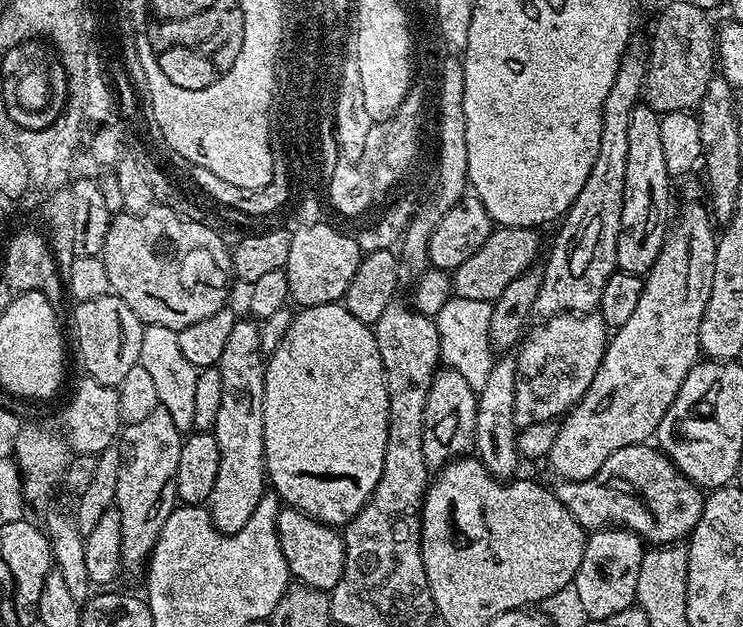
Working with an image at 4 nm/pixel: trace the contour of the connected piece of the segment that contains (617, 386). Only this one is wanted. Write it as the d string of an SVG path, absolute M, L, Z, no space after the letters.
M688 204L681 210L680 221L671 225L654 266L644 276L642 299L634 314L626 321L626 326L611 333L594 382L590 382L584 397L563 417L558 438L554 438L554 446L550 446L546 463L557 472L560 480L590 478L602 470L610 454L618 454L618 450L626 446L643 444L655 437L656 427L662 422L666 410L670 410L670 402L674 402L682 382L686 382L686 374L690 374L702 356L700 327L702 314L706 314L706 302L710 302L710 282L714 282L717 239L717 229L705 205L703 208L700 204Z

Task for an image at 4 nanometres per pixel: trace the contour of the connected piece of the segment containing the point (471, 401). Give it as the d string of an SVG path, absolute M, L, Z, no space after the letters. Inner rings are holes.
M444 366L437 371L426 398L424 425L422 426L422 454L429 469L439 470L453 460L467 457L476 447L474 418L476 417L476 392L466 383L458 370Z

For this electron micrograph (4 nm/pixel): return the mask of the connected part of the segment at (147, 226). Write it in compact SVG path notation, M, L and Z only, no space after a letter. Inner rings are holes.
M153 206L146 211L139 214L131 212L121 212L113 215L108 233L104 239L104 251L102 259L106 266L106 274L108 275L108 287L115 295L122 298L122 302L126 302L126 306L130 306L130 310L134 310L134 314L138 314L138 318L147 326L153 324L154 326L166 326L167 328L175 328L177 330L185 328L186 326L194 326L194 322L200 322L202 318L210 318L210 314L214 314L219 308L225 307L229 303L228 292L224 289L224 283L227 282L228 276L230 280L230 264L227 259L224 260L203 260L202 257L196 256L203 248L208 248L216 240L216 232L212 228L207 228L206 225L200 224L199 219L185 219L179 215L172 216L172 212L168 208L160 208L161 206ZM180 256L196 256L189 264L184 264L180 268Z

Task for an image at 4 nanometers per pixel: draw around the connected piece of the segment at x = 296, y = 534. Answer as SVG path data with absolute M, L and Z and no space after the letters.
M281 507L276 523L278 542L288 563L289 573L301 585L308 585L322 592L331 593L344 573L346 550L343 535L333 525L315 520L297 508Z

